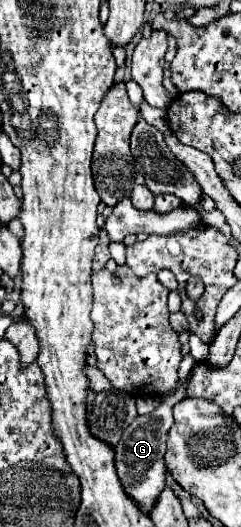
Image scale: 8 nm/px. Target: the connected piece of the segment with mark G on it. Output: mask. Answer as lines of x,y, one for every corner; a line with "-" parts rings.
181,387
179,391
175,391
173,395
169,395
169,399
165,399
153,413
137,417
127,429
125,435
121,437
121,441
115,445
115,467
119,473
119,479
127,491
129,497
133,497
145,511
151,511
157,495
163,491
165,487
165,439
167,439
167,431
173,425
173,405
185,397
185,387

